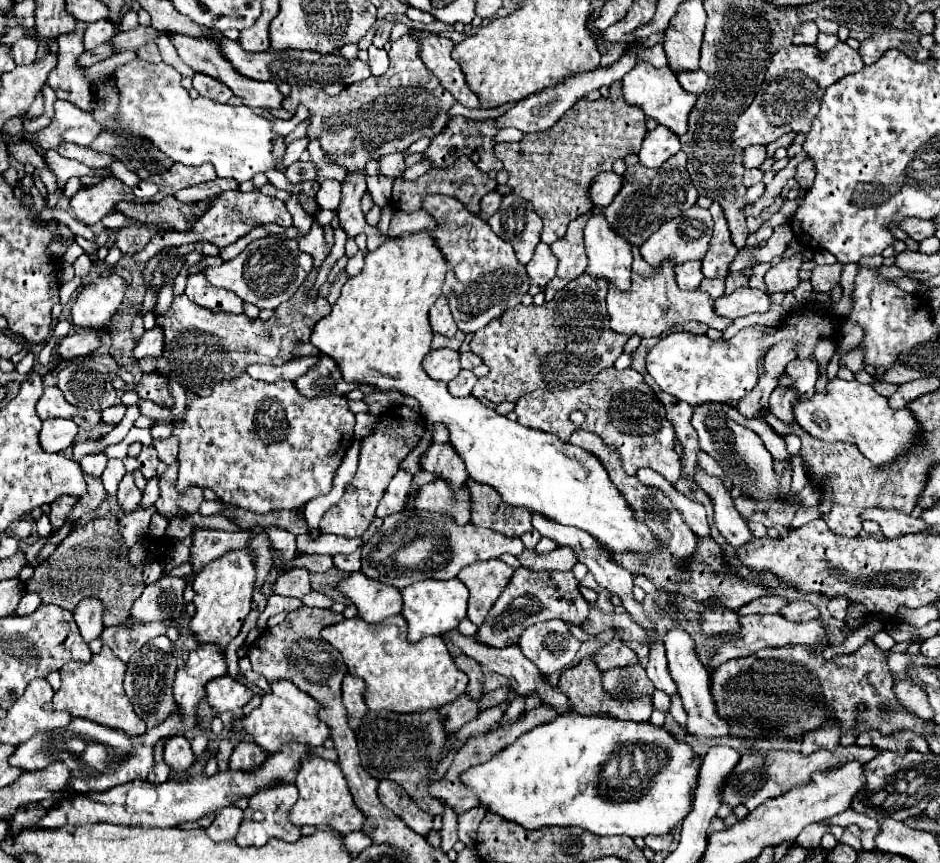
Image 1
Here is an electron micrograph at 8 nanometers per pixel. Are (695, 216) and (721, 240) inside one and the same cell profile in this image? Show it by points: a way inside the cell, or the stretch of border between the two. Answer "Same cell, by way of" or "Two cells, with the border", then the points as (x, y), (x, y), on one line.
Two cells, with the border (701, 260), (704, 259), (706, 253), (708, 252), (708, 249), (710, 248), (710, 241), (712, 240), (713, 235), (713, 219), (709, 208)

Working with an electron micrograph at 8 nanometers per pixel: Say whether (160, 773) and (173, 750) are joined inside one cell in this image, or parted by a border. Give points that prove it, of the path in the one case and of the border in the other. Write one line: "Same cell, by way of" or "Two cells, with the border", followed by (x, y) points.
Two cells, with the border (164, 741), (164, 761), (170, 766), (172, 773)

